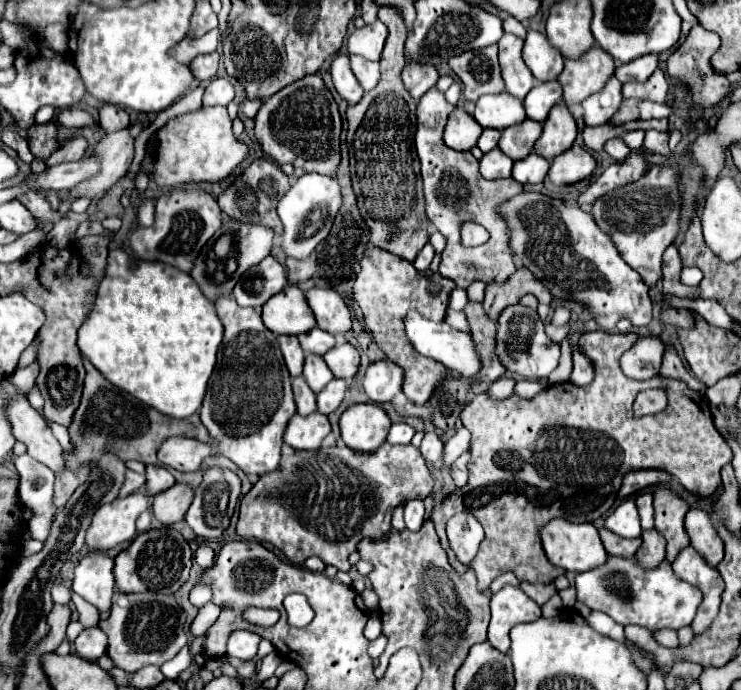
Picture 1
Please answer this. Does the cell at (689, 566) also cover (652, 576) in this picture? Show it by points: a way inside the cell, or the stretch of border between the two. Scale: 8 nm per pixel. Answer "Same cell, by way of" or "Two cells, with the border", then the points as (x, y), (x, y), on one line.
Two cells, with the border (672, 564), (673, 571), (679, 579), (698, 587), (698, 590), (701, 590), (702, 593), (702, 603), (697, 609), (696, 617), (693, 619), (691, 626)

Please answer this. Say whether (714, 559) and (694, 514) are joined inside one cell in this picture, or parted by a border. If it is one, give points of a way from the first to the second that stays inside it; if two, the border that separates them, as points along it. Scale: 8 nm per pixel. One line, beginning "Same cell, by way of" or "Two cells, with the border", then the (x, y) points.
Same cell, by way of (698, 537)

